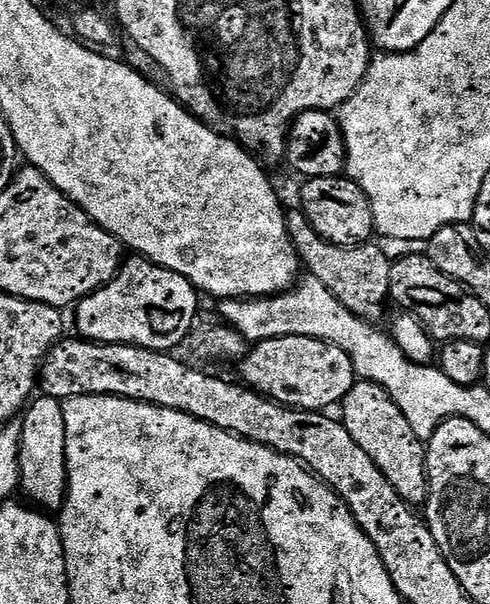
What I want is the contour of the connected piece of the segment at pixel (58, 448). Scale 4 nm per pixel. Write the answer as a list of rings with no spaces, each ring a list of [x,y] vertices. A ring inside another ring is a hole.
[[[37,396],[27,406],[26,416],[22,421],[20,446],[20,483],[23,492],[33,497],[41,510],[63,510],[68,492],[67,447],[70,434],[66,420],[66,409],[54,397]],[[28,413],[28,418],[27,417]],[[36,501],[37,502],[36,502]]]

